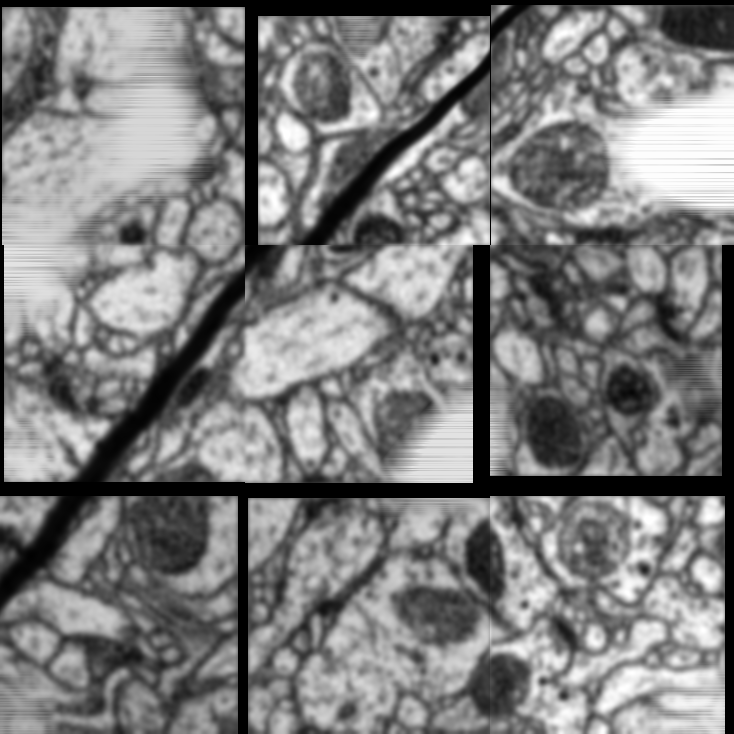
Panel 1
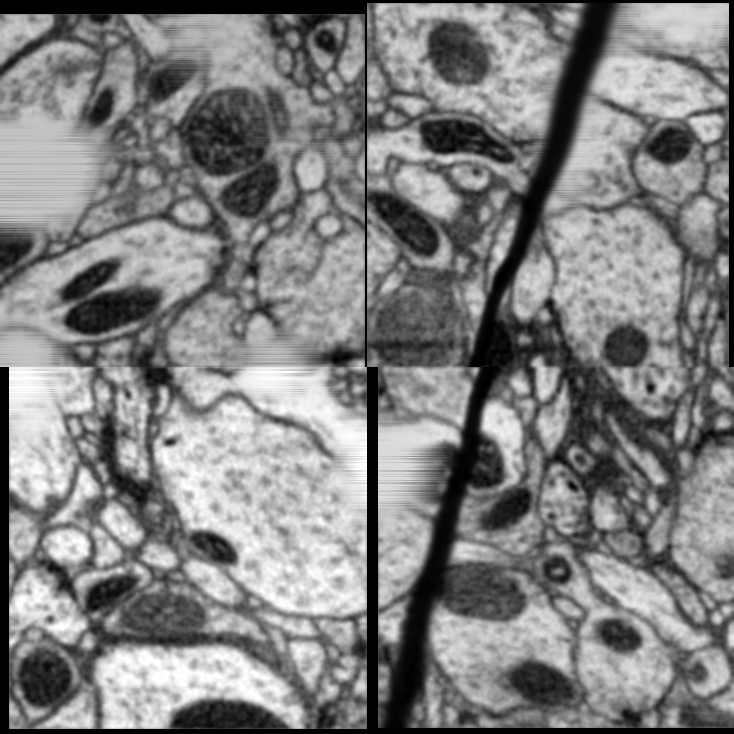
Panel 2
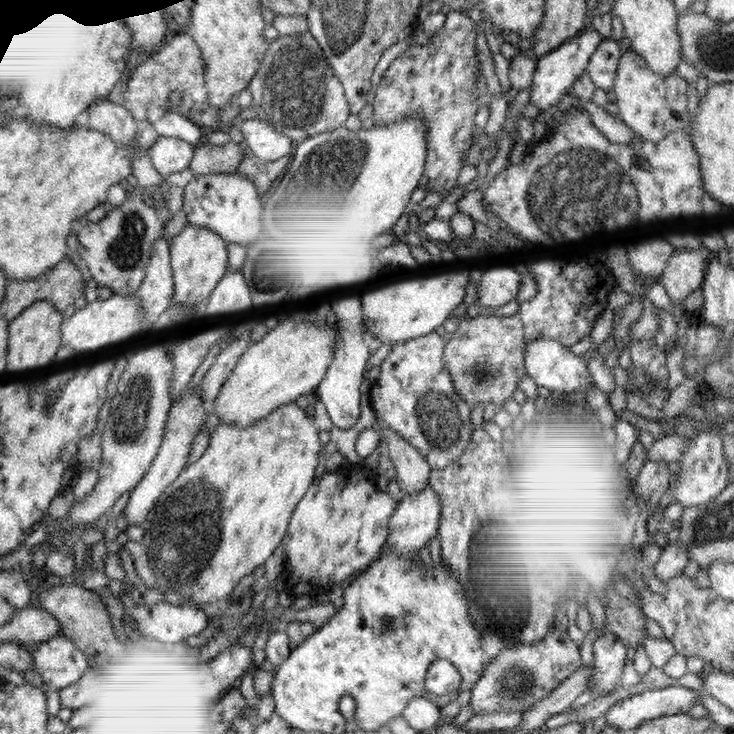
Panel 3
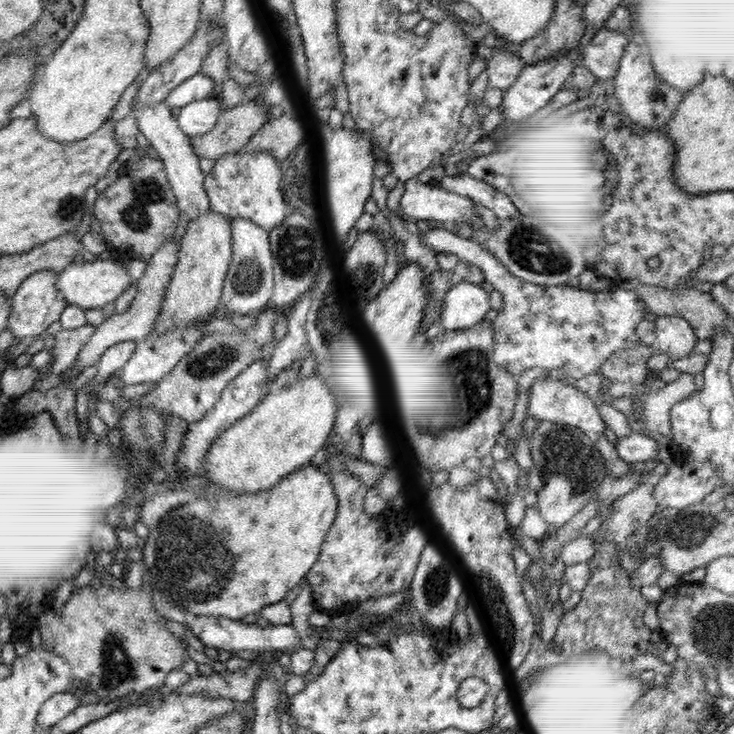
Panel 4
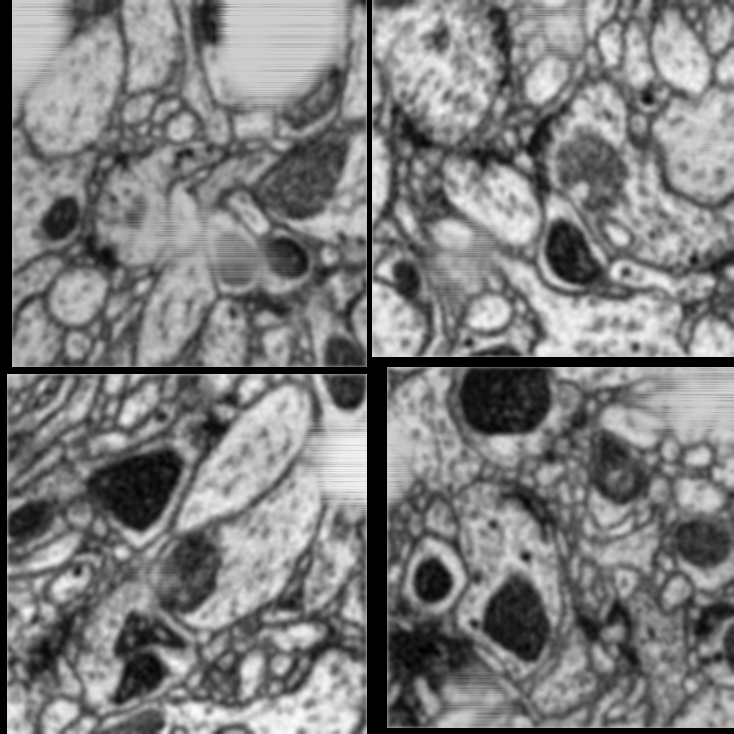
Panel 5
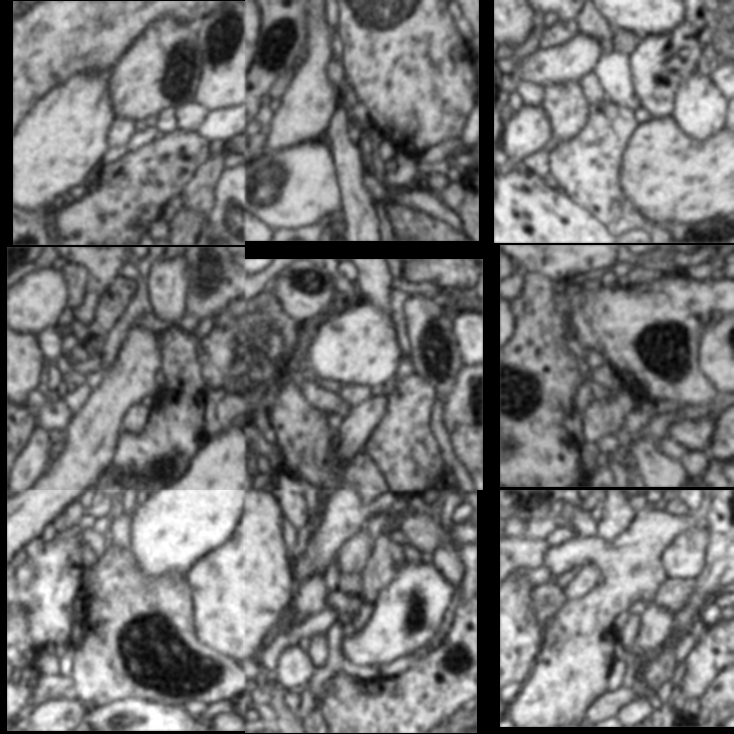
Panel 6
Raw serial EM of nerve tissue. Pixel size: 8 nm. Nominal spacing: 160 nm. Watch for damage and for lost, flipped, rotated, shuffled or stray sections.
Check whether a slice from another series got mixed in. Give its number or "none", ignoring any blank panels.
2

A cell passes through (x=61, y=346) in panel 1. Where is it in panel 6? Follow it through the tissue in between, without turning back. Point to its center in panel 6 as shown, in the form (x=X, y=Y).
(x=17, y=357)

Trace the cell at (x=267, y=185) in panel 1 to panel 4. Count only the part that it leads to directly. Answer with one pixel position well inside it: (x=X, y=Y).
(x=238, y=187)

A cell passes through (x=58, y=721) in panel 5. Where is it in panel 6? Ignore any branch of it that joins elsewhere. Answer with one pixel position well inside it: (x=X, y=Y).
(x=11, y=698)

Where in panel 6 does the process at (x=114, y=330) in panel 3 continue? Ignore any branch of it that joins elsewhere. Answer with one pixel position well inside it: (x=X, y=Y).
(x=35, y=303)

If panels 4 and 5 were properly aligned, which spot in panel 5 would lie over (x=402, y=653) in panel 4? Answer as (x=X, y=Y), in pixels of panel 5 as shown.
(x=401, y=630)

